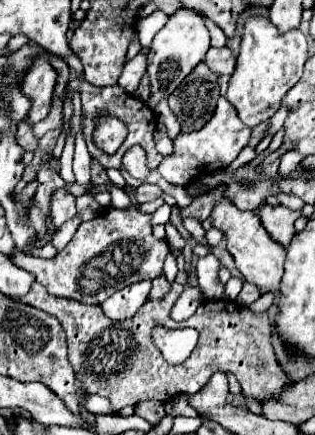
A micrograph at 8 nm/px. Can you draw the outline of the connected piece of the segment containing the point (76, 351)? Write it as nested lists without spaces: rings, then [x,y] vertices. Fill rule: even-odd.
[[[34,281],[30,293],[20,301],[52,313],[60,321],[68,339],[68,361],[78,383],[88,393],[106,397],[114,411],[120,411],[124,405],[136,405],[144,399],[166,401],[176,393],[196,393],[202,385],[206,385],[214,371],[234,373],[242,385],[242,393],[252,395],[258,401],[264,401],[290,385],[290,379],[276,363],[274,349],[270,345],[268,315],[252,315],[246,307],[232,301],[204,301],[190,319],[178,323],[198,329],[200,341],[184,363],[168,365],[160,349],[152,343],[150,329],[154,323],[176,325],[176,321],[170,317],[170,309],[180,297],[182,289],[182,285],[174,283],[172,291],[160,303],[146,301],[132,319],[124,321],[108,319],[100,305],[86,305],[74,299],[54,297],[38,281]]]

